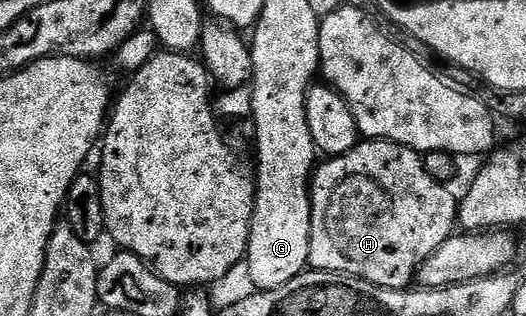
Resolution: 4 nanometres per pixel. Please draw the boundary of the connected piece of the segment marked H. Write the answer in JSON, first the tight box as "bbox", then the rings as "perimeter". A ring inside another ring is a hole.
{"bbox":[309,139,459,291],"perimeter":[[[372,139],[369,141],[359,141],[350,152],[334,158],[327,158],[317,164],[316,170],[310,181],[310,204],[312,205],[312,241],[310,242],[310,262],[309,266],[315,271],[338,271],[341,275],[355,275],[358,279],[363,279],[369,283],[376,284],[377,287],[391,287],[397,291],[409,288],[415,282],[420,265],[448,237],[455,234],[458,227],[458,204],[459,200],[454,199],[454,195],[449,191],[447,184],[440,179],[434,179],[429,175],[425,167],[424,158],[419,152],[413,151],[411,147],[405,147],[399,143],[390,143],[387,139]]]}

